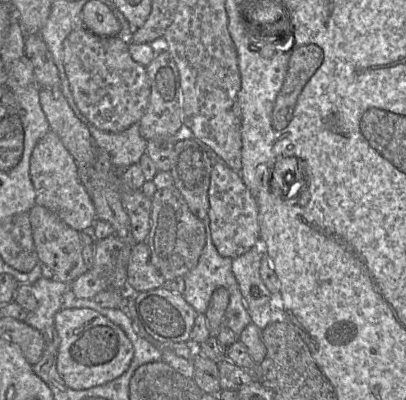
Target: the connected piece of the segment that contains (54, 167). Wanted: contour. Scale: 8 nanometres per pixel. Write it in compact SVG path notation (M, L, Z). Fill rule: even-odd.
M49 130L33 149L30 157L30 178L36 193L36 205L47 208L78 232L94 225L97 220L96 210L79 179L77 165L52 130Z

